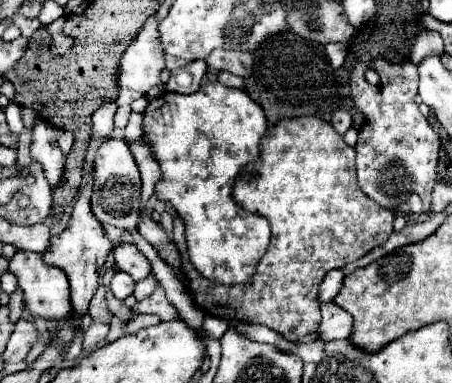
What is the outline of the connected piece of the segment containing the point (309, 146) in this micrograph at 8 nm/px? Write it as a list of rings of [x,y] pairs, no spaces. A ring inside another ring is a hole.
[[[293,117],[283,119],[277,125],[269,127],[265,137],[261,139],[261,157],[259,161],[251,161],[245,165],[235,179],[235,203],[251,213],[263,215],[271,225],[271,245],[269,253],[263,255],[255,277],[251,283],[241,287],[225,287],[211,285],[201,279],[201,275],[189,263],[187,251],[183,249],[183,221],[175,217],[173,243],[181,255],[181,273],[185,277],[185,289],[193,297],[193,303],[207,315],[215,315],[225,321],[241,321],[241,323],[259,323],[279,331],[285,339],[297,341],[307,333],[315,333],[321,323],[319,311],[319,285],[327,271],[345,267],[349,261],[363,257],[373,247],[387,241],[393,229],[393,221],[397,213],[389,213],[389,209],[381,209],[371,197],[365,197],[357,187],[355,177],[355,149],[349,147],[341,135],[335,133],[331,123],[319,117]]]

